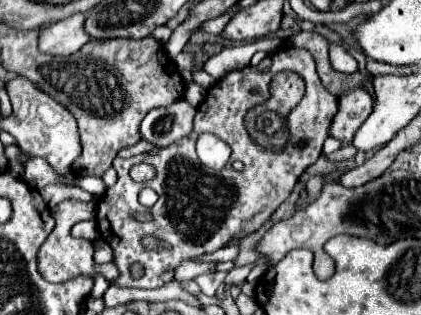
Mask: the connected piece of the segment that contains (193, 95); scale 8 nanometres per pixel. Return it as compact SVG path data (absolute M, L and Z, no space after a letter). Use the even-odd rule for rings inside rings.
M191 81L187 85L187 89L185 89L185 101L189 101L193 107L197 107L203 97L205 97L205 89L201 85L197 85L197 83Z

